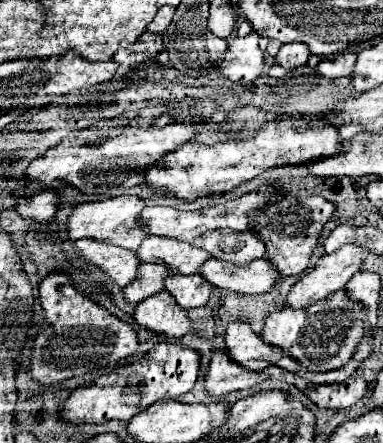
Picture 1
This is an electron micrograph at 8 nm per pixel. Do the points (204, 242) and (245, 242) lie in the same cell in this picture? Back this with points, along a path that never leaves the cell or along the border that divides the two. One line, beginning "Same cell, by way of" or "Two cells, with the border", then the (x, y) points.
Same cell, by way of (224, 237)

